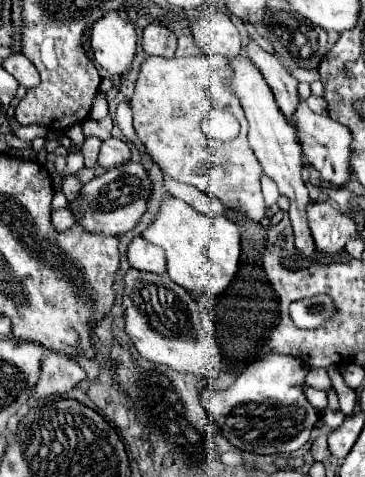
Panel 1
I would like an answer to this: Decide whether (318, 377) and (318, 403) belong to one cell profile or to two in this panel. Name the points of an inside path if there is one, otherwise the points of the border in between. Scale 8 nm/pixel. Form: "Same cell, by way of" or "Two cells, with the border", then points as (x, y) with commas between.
Two cells, with the border (304, 386), (314, 387), (315, 389), (327, 392)

